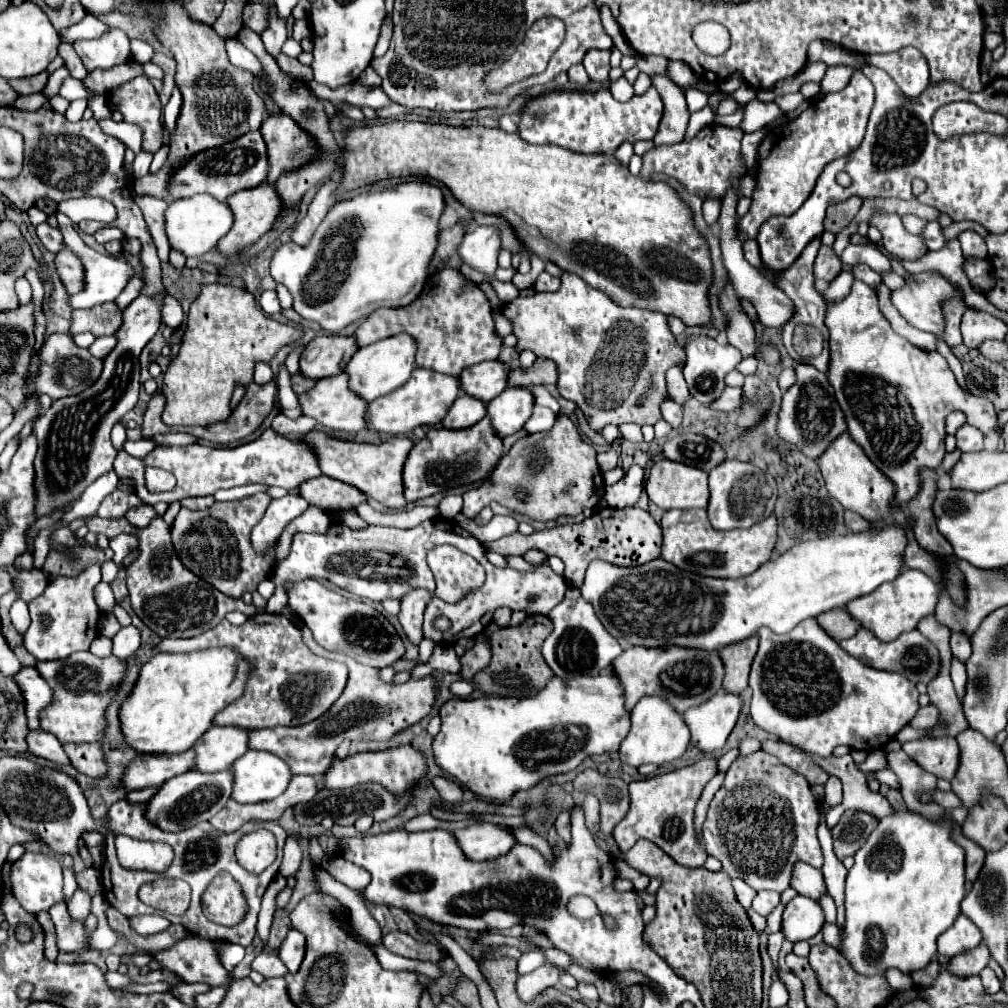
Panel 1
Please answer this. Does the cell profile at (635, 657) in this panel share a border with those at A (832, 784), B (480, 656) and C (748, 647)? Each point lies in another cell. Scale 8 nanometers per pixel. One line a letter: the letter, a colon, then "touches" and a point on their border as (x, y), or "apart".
A: apart
B: apart
C: touches (724, 669)

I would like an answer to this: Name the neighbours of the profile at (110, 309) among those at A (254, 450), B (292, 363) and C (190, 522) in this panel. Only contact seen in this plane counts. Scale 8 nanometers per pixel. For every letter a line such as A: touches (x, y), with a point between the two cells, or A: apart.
A: apart
B: apart
C: apart

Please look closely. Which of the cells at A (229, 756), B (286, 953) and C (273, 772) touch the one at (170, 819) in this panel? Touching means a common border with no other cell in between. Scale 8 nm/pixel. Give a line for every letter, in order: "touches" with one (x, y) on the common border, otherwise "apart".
A: touches (212, 771)
B: apart
C: touches (233, 783)

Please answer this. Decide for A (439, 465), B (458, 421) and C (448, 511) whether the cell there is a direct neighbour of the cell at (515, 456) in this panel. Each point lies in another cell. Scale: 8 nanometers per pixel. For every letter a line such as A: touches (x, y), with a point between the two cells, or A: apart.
A: touches (492, 474)
B: apart
C: touches (461, 504)

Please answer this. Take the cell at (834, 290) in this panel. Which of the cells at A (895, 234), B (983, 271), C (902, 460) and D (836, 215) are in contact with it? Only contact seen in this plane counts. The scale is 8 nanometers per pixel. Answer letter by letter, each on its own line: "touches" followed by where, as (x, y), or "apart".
A: apart
B: apart
C: touches (843, 297)
D: apart

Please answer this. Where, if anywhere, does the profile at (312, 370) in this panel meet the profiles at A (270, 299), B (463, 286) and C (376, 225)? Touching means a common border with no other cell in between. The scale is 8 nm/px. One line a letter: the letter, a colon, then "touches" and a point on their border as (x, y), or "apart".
A: apart
B: touches (356, 341)
C: touches (331, 333)

